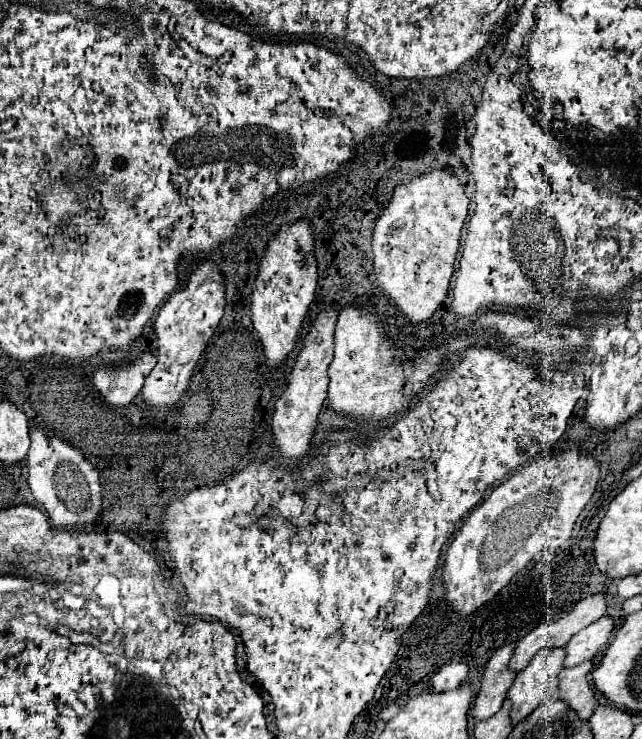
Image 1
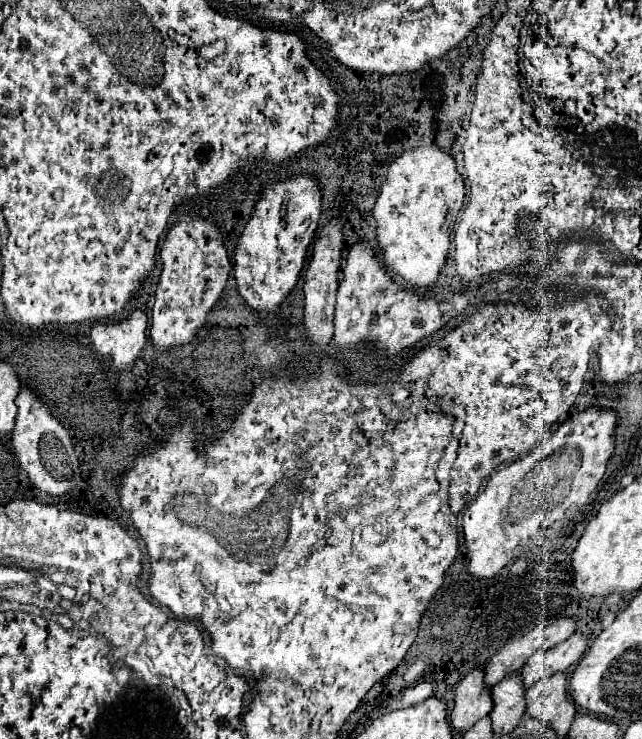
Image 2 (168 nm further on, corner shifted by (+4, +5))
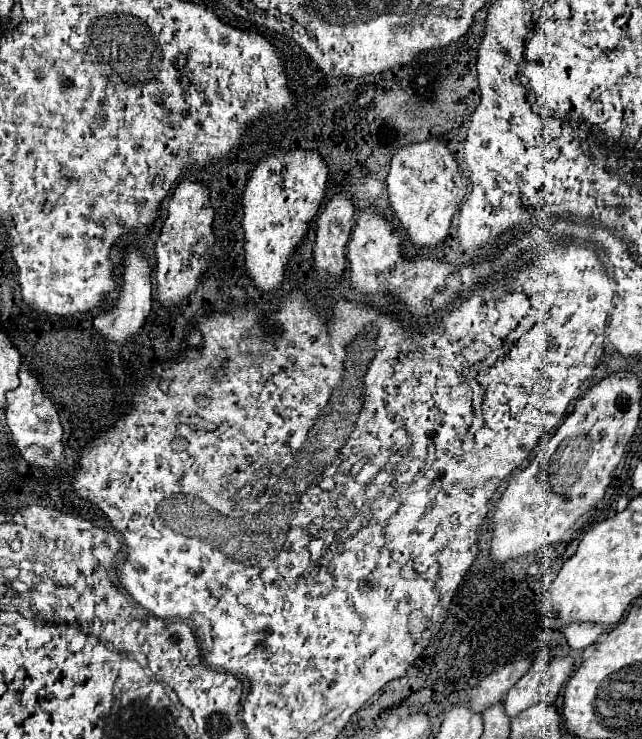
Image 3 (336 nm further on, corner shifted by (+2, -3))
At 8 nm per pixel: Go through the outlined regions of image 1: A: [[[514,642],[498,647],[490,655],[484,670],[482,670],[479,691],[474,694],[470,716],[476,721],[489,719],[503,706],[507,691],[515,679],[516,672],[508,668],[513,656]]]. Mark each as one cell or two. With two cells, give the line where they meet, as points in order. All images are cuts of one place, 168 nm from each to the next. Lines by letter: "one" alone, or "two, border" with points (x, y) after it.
A: one

